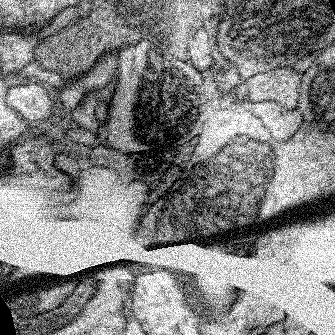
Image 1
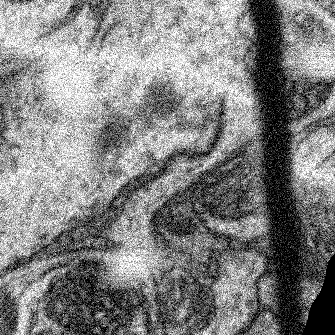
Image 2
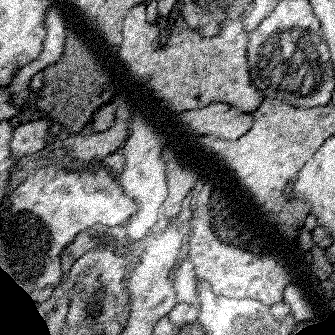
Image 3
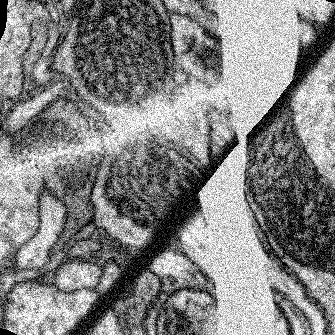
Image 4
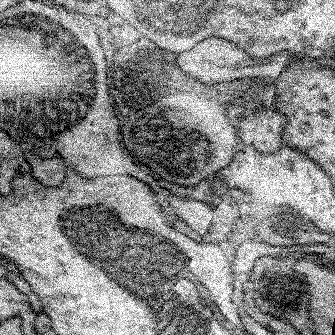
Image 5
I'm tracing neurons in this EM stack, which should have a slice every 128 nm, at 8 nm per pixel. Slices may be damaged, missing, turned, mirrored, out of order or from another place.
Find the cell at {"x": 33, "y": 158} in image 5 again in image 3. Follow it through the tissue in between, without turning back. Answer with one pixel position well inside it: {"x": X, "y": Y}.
{"x": 214, "y": 119}

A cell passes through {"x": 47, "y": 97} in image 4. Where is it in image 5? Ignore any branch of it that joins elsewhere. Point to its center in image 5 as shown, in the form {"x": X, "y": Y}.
{"x": 128, "y": 33}

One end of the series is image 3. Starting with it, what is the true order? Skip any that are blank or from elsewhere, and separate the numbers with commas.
3, 1, 4, 5, 2

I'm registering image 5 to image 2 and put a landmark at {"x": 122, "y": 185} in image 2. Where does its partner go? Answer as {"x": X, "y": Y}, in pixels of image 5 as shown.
{"x": 183, "y": 242}

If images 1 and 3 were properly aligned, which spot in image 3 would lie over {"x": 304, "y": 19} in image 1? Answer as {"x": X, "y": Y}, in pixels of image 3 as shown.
{"x": 230, "y": 0}

